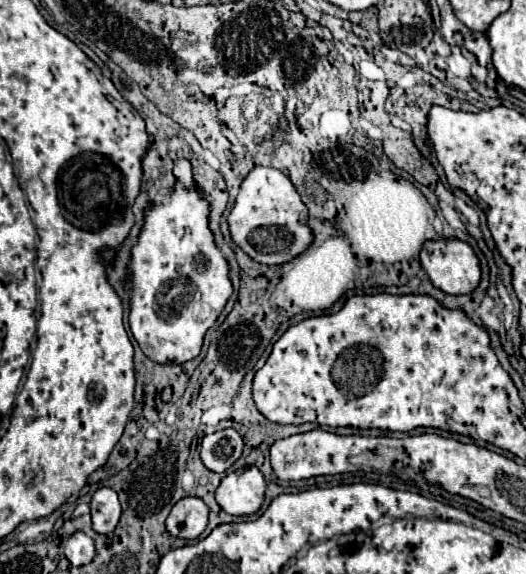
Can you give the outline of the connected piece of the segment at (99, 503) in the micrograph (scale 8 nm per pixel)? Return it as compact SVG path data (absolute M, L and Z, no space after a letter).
M97 489L91 499L91 517L93 529L97 533L111 533L121 517L121 505L113 489Z

